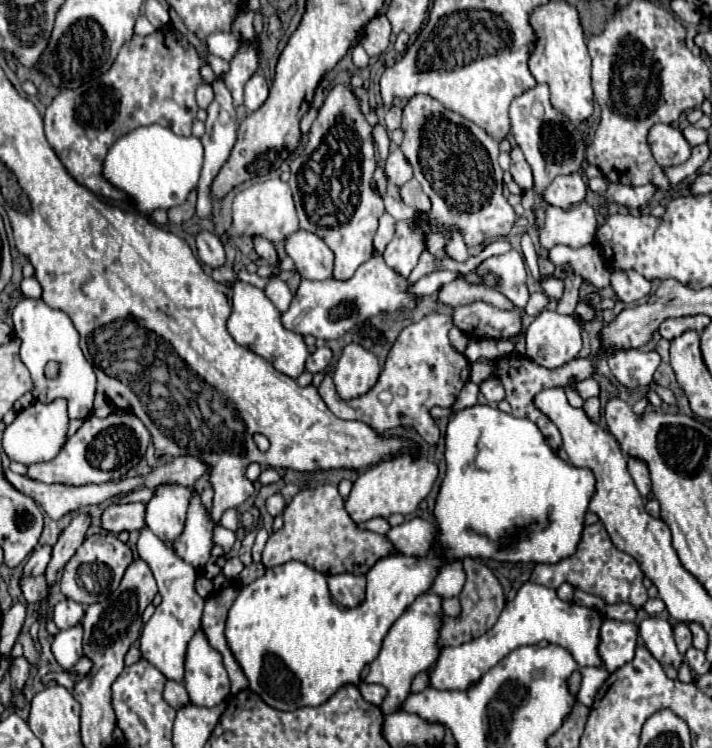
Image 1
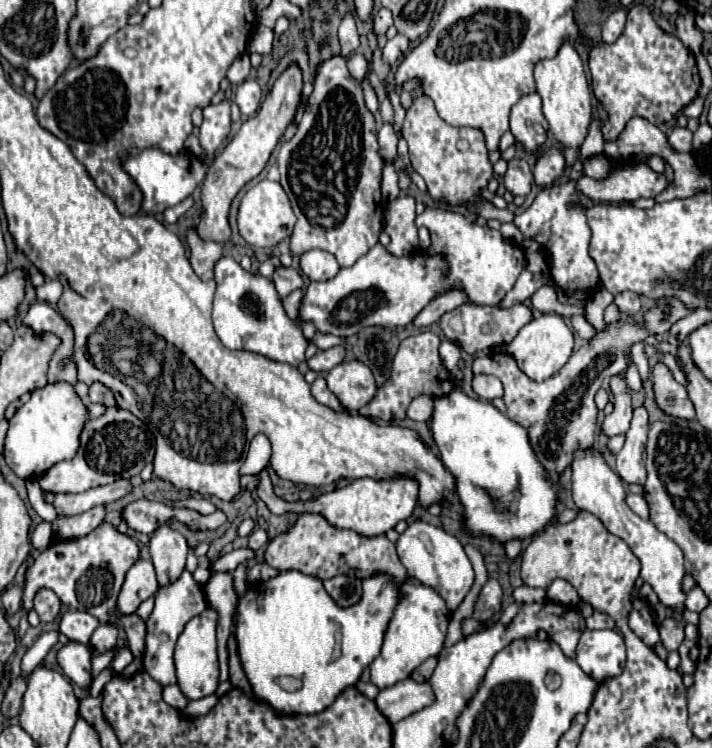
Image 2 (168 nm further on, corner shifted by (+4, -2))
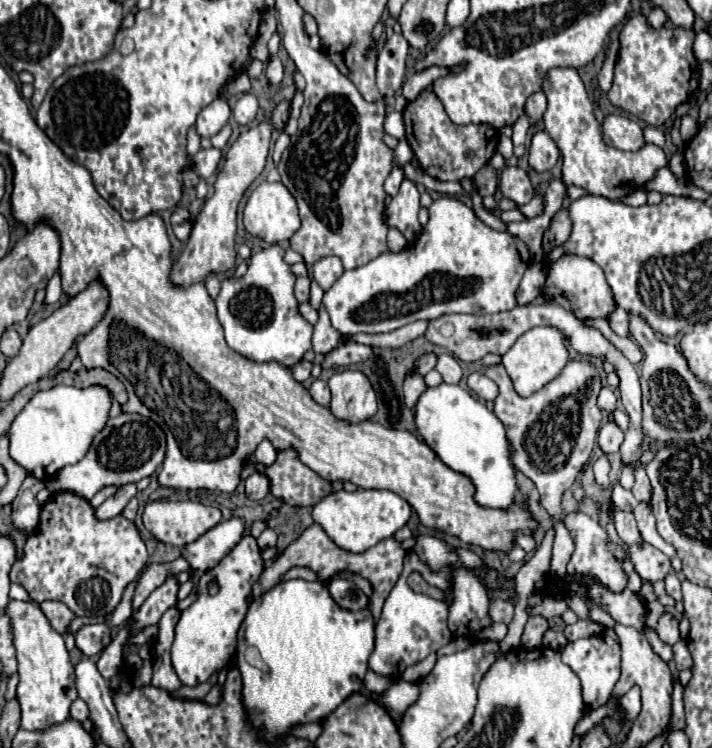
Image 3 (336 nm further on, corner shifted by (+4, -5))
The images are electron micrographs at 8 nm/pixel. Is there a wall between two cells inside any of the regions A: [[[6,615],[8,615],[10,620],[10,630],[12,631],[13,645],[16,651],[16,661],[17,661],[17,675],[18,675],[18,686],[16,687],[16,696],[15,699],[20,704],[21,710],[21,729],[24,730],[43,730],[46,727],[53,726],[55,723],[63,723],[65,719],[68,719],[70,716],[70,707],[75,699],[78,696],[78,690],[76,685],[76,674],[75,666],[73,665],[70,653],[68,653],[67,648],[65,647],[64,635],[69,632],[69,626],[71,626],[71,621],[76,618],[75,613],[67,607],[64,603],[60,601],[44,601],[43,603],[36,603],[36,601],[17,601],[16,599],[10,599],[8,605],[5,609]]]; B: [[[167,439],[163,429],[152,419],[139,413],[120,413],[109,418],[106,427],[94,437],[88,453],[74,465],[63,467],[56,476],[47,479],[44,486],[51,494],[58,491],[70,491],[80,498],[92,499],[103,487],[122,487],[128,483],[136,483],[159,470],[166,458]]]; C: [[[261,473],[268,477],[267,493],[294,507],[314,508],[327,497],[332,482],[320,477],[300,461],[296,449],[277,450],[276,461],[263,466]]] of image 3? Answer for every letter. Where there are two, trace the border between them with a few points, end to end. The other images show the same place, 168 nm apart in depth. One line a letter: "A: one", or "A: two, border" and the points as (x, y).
A: two, border (39, 604), (49, 624), (62, 636)
B: one
C: one

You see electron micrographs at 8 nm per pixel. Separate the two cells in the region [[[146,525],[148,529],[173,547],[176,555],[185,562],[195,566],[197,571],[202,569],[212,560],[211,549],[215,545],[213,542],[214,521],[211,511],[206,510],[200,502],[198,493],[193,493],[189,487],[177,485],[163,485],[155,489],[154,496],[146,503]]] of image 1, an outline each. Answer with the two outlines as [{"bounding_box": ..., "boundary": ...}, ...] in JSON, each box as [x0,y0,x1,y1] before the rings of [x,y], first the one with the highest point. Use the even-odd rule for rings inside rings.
[{"bounding_box":[146,485,191,547],"boundary":[[[163,485],[155,489],[154,496],[146,503],[148,529],[170,547],[183,534],[191,495],[189,487]]]},{"bounding_box":[172,492,215,572],"boundary":[[[192,492],[183,534],[176,538],[172,547],[176,555],[199,572],[212,560],[210,552],[215,545],[214,527],[211,511],[202,506],[199,494]]]}]

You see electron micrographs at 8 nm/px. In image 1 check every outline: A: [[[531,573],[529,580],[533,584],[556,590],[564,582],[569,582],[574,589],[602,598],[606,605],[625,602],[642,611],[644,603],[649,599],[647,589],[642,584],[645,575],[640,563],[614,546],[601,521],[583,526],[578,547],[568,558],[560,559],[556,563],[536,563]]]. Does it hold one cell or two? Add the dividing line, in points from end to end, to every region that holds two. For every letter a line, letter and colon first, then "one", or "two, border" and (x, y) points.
A: one

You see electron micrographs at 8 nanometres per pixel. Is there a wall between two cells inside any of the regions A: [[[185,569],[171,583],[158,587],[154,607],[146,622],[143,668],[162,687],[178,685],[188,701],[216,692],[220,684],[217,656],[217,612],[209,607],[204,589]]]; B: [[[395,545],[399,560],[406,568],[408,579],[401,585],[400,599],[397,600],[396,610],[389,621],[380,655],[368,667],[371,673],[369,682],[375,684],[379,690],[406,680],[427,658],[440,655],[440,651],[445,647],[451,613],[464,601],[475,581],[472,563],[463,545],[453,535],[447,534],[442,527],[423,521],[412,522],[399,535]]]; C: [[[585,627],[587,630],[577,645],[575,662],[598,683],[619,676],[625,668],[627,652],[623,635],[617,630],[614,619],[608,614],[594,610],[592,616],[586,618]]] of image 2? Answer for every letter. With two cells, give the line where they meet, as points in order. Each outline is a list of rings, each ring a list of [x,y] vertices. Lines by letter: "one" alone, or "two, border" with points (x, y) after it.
A: two, border (209, 607), (194, 615), (184, 625), (176, 640), (173, 663), (177, 684)
B: two, border (408, 578), (414, 578), (431, 587), (451, 612)
C: two, border (587, 629), (602, 628), (616, 629)

